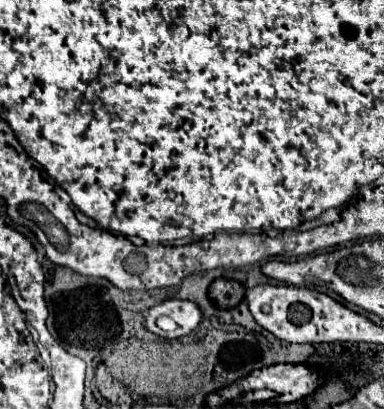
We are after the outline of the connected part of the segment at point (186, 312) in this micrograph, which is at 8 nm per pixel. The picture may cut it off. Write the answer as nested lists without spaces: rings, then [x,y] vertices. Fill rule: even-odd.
[[[171,298],[171,300],[165,300],[165,302],[161,302],[161,304],[153,306],[153,308],[149,308],[145,326],[147,326],[151,332],[155,332],[155,334],[159,334],[159,336],[163,336],[163,338],[179,338],[179,336],[189,334],[191,330],[195,330],[201,320],[203,320],[203,312],[201,312],[199,304],[195,304],[195,302],[191,302],[191,300]],[[159,316],[169,316],[169,318],[173,318],[173,320],[179,324],[179,328],[177,328],[175,332],[165,332],[165,330],[161,330],[161,328],[155,324]]]

